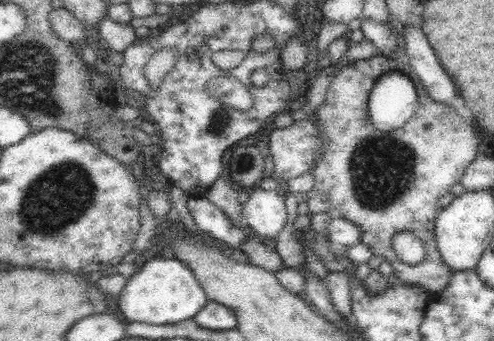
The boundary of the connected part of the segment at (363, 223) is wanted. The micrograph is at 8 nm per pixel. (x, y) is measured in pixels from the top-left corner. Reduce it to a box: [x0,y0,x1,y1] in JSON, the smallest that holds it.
[313,53,478,295]

